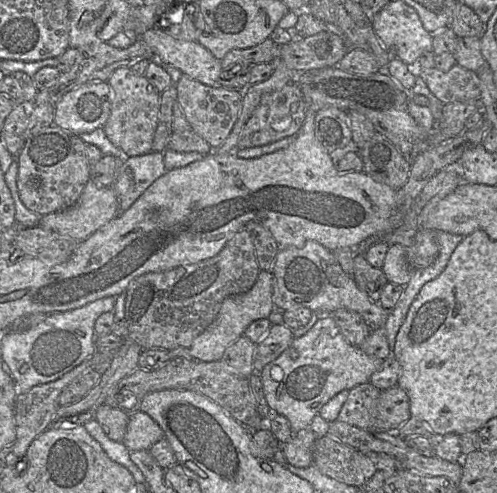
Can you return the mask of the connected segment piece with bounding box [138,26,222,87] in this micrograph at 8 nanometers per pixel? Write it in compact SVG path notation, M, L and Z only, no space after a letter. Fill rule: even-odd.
M157 26L146 30L138 36L152 50L153 57L161 64L171 65L183 74L188 75L205 85L221 87L220 74L222 71L221 61L217 59L207 48L198 41L184 41L175 39L162 31Z

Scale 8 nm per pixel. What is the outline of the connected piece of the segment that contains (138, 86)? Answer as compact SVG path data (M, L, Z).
M127 66L117 68L107 82L111 88L111 114L104 125L106 136L126 156L139 156L153 151L152 143L159 121L161 93L144 75L136 74Z

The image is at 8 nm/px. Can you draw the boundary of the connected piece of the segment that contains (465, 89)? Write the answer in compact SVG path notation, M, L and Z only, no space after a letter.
M456 64L447 72L435 67L417 72L443 104L480 100L480 79L474 71Z

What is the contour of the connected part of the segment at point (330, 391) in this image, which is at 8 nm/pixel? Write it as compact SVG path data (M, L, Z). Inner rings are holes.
M323 314L303 336L294 338L290 346L261 371L261 380L268 405L285 416L293 433L309 428L322 407L343 390L370 381L383 360L369 356L350 344L340 332L331 314Z

